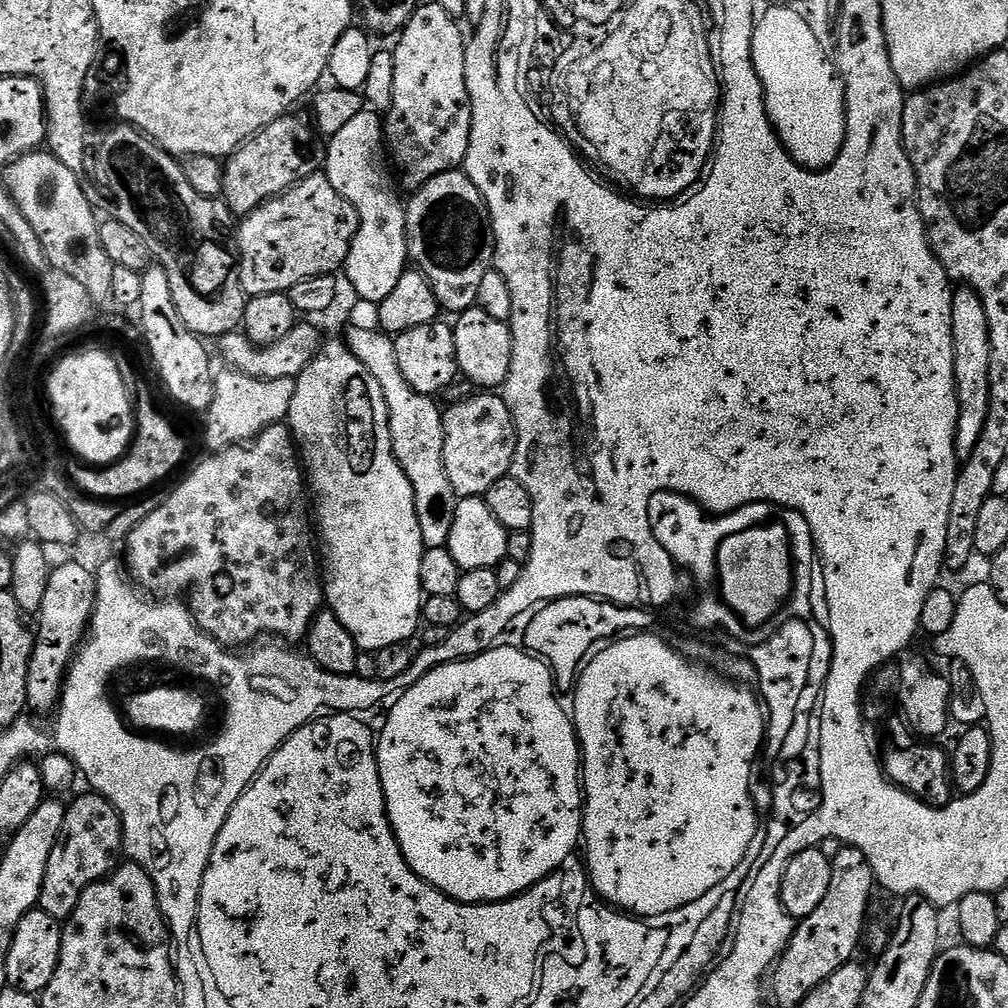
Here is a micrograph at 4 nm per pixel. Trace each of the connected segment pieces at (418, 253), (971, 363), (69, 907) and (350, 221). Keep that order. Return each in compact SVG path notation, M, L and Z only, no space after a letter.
M462 170L443 172L415 189L411 196L412 201L409 199L406 204L409 261L414 265L415 271L428 279L434 298L445 313L459 314L468 308L475 308L478 286L494 264L492 221L478 186L474 186L474 182L470 182L470 178Z
M967 286L957 287L953 291L950 318L958 398L956 458L963 462L970 458L974 446L978 446L978 438L982 438L982 426L986 426L986 414L990 410L990 322L986 322L986 306L982 306L982 298Z
M87 795L78 797L72 805L69 803L65 807L62 830L58 834L58 842L54 842L54 850L50 850L50 862L46 862L46 878L40 891L38 907L46 914L50 914L50 918L61 922L67 921L71 916L78 906L78 898L82 898L82 894L89 886L103 880L113 868L117 867L116 855L121 855L124 843L124 828L120 825L120 815L116 807L104 796Z
M313 174L305 180L298 181L294 187L287 188L280 196L273 196L271 200L258 205L239 223L240 233L236 236L237 245L235 244L238 249L238 279L240 289L248 298L275 292L286 294L306 278L339 273L348 261L352 239L356 237L356 231L360 228L360 219L354 206L350 206L350 202L346 202L346 198L342 198L342 194L334 190L334 186L330 186L328 177L324 174Z

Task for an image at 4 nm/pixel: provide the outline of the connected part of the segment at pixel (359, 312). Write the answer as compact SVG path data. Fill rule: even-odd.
M357 299L348 312L348 320L354 327L346 335L348 349L374 374L374 382L382 386L382 394L388 407L388 425L392 439L392 453L402 466L414 492L418 526L422 530L425 549L445 547L450 538L450 526L454 522L457 495L446 478L442 446L444 445L444 418L442 408L431 395L416 393L399 370L393 337L380 331L380 306L369 300Z

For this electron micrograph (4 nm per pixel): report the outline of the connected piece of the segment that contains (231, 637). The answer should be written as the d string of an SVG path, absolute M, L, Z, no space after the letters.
M284 422L272 424L247 446L225 448L222 452L213 452L205 457L205 460L164 501L161 499L157 503L154 514L150 514L143 522L138 522L136 529L128 536L126 568L131 579L145 593L155 594L160 598L172 598L180 594L176 592L188 592L186 603L188 611L192 613L193 622L205 634L213 636L219 644L248 646L261 639L260 632L273 632L274 635L281 636L281 638L276 638L284 642L303 641L308 635L308 627L312 624L313 617L321 611L324 589L322 572L318 567L318 552L314 547L314 528L310 523L310 508L306 503L306 476L302 471L301 461L298 459L298 449L293 441L291 428Z

